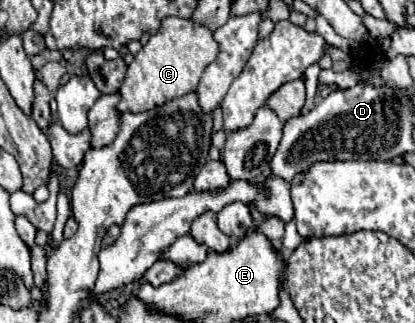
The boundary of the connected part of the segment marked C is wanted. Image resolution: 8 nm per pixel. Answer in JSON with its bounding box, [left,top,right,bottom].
[117,16,219,112]

